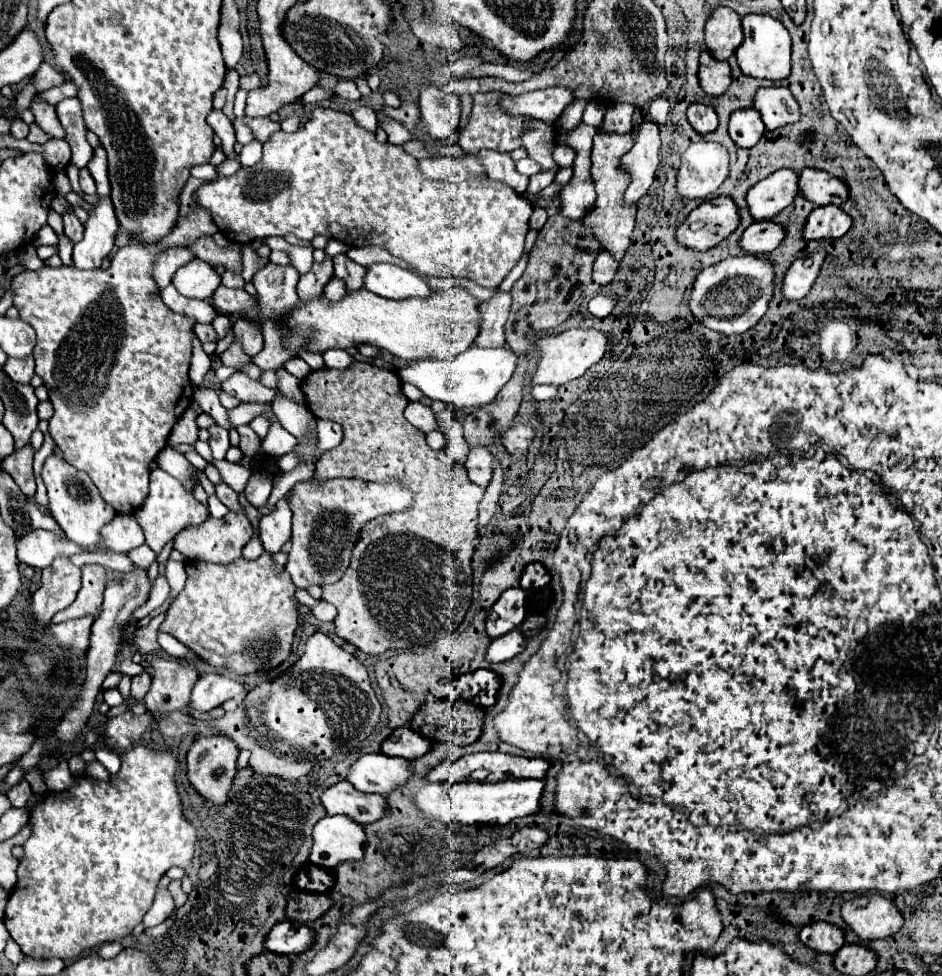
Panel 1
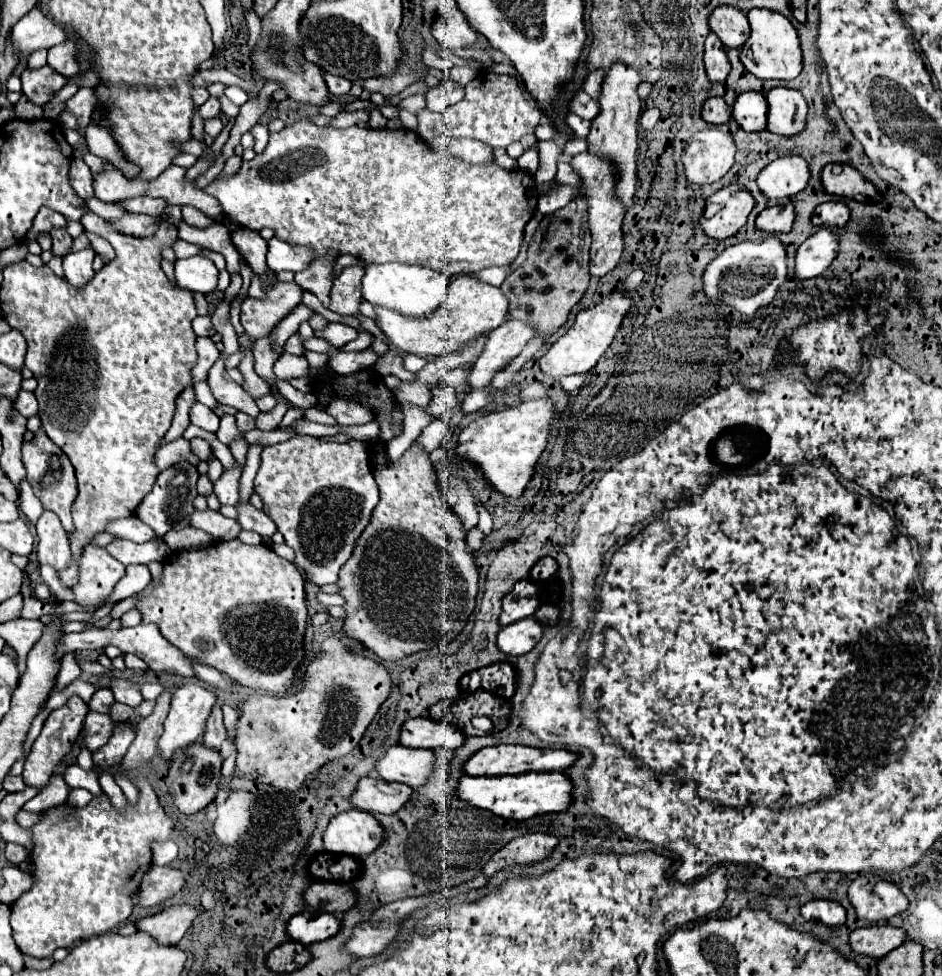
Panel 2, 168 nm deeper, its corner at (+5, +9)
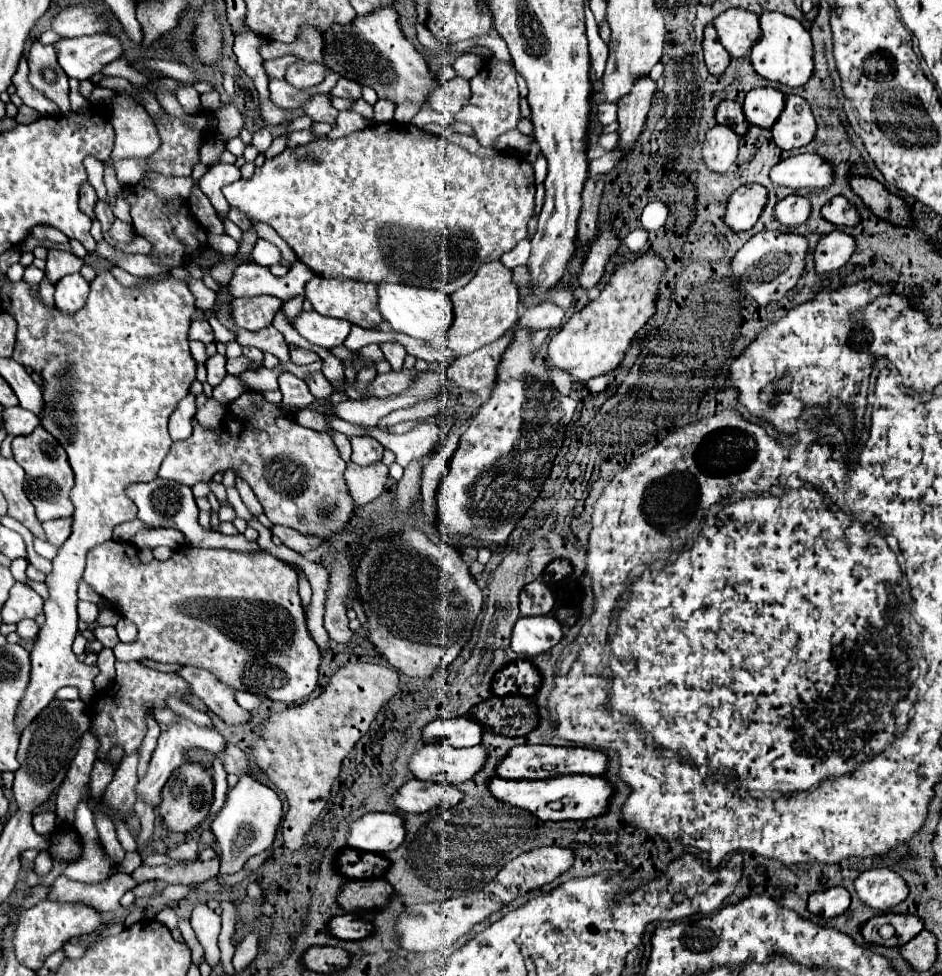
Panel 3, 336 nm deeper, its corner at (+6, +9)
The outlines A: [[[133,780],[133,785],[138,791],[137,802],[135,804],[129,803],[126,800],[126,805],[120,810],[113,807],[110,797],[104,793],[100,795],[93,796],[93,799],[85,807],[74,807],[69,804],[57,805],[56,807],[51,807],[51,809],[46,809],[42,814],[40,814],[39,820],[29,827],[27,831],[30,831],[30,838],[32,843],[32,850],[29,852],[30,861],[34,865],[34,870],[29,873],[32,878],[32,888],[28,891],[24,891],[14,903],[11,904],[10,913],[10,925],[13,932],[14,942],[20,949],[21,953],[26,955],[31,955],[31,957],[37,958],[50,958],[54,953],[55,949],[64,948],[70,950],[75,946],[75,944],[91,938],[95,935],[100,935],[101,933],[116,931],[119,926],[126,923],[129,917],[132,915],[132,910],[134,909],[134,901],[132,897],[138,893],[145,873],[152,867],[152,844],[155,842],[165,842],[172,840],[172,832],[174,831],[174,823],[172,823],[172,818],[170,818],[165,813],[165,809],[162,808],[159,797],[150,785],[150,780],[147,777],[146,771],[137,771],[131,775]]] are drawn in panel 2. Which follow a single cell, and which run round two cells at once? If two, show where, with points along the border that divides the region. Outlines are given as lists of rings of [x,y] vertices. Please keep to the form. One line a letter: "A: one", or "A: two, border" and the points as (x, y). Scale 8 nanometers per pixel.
A: one

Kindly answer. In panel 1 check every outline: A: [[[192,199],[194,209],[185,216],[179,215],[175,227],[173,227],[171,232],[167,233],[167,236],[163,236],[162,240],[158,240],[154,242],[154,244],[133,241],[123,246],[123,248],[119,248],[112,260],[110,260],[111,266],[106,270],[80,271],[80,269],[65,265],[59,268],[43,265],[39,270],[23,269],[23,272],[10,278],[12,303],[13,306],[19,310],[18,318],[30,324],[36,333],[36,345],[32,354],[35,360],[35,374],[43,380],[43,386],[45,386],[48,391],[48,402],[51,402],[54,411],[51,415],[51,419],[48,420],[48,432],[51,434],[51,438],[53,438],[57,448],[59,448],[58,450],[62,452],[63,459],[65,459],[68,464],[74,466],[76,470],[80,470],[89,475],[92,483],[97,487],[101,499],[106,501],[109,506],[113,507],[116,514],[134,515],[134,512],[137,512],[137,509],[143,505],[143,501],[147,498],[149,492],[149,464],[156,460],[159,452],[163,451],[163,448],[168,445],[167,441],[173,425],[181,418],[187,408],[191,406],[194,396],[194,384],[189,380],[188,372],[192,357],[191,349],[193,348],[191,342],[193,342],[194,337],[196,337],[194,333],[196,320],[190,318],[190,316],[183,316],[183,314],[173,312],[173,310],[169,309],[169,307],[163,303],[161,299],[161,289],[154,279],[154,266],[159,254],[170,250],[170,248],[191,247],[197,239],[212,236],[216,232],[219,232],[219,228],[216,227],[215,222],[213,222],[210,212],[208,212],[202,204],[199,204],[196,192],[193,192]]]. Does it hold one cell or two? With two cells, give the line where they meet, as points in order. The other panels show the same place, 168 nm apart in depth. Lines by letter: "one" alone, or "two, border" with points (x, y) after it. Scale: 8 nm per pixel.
A: one

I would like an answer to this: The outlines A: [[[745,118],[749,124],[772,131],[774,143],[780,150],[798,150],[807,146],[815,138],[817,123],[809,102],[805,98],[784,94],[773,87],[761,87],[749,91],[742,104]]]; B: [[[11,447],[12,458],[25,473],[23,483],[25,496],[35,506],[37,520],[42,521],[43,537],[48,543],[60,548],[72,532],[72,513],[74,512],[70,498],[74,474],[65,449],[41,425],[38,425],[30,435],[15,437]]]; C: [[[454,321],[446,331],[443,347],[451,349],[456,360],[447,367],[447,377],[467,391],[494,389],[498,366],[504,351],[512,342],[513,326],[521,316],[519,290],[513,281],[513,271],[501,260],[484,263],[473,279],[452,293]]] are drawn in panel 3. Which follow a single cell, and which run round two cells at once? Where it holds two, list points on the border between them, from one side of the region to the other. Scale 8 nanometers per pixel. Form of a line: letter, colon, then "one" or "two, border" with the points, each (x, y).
A: two, border (786, 95), (784, 107), (770, 128)
B: two, border (71, 516), (50, 518), (42, 522)
C: two, border (511, 330), (507, 330), (495, 340), (487, 342), (472, 352), (459, 355), (456, 358)

